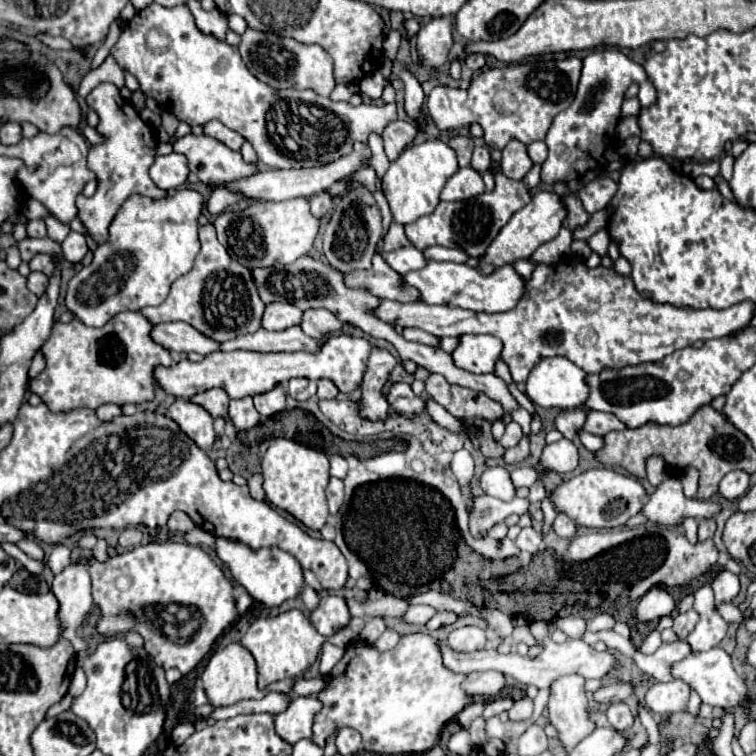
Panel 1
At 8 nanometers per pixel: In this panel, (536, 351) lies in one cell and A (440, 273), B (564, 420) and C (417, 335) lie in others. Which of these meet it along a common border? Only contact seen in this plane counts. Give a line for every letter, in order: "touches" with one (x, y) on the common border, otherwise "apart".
A: touches (479, 311)
B: apart
C: touches (423, 330)

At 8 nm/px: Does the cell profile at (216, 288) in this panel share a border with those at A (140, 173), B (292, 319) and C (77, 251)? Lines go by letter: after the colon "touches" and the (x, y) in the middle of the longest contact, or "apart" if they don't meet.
A: apart
B: touches (262, 315)
C: apart

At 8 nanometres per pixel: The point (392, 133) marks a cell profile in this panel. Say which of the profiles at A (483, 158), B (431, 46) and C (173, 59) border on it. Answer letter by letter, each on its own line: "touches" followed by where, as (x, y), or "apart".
A: apart
B: apart
C: touches (386, 126)

